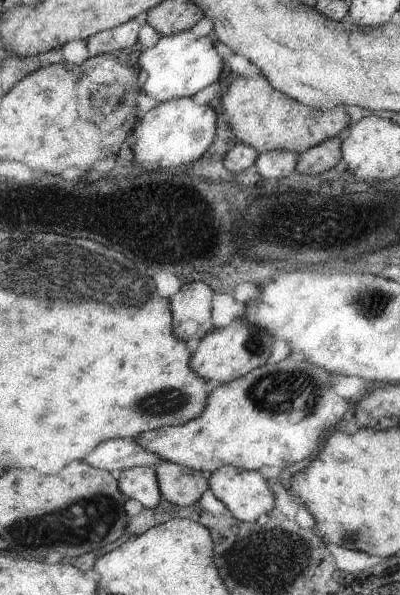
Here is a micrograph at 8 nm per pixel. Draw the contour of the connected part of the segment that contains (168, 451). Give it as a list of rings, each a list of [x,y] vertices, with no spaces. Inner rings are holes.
[[[291,358],[257,367],[249,374],[215,387],[209,393],[206,409],[197,418],[179,426],[144,432],[136,439],[109,439],[94,448],[83,461],[107,472],[122,472],[126,468],[140,466],[157,467],[163,461],[180,464],[208,475],[227,465],[250,471],[257,471],[261,466],[277,466],[283,469],[315,454],[327,430],[335,426],[349,410],[349,402],[333,392],[329,378],[331,372],[307,362],[295,362]]]

